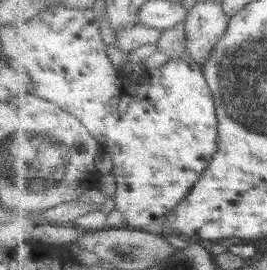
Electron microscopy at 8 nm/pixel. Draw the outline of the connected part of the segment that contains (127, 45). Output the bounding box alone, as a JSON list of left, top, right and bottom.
[109,25,164,70]

